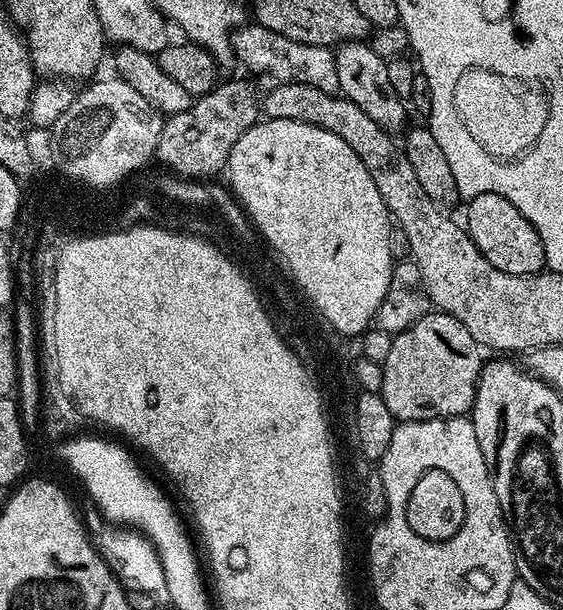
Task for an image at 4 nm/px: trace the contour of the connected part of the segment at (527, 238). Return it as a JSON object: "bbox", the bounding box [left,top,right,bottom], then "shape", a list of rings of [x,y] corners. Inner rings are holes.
{"bbox":[467,193,545,277],"shape":[[[483,193],[471,198],[467,205],[468,234],[472,236],[472,242],[476,244],[478,251],[482,251],[482,255],[490,264],[498,267],[498,271],[528,277],[545,268],[544,248],[538,231],[524,218],[522,211],[518,211],[518,207],[510,203],[510,199],[497,193]]]}

